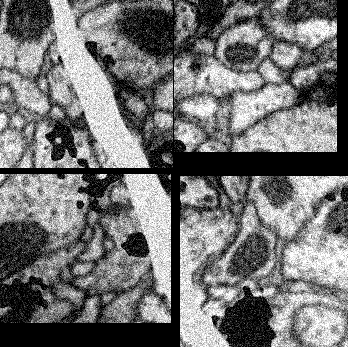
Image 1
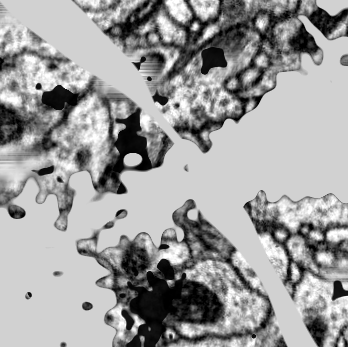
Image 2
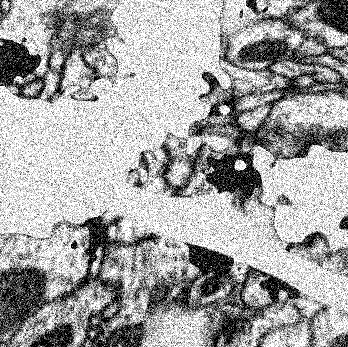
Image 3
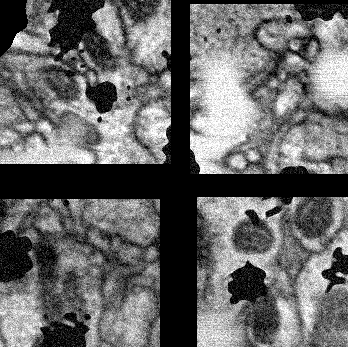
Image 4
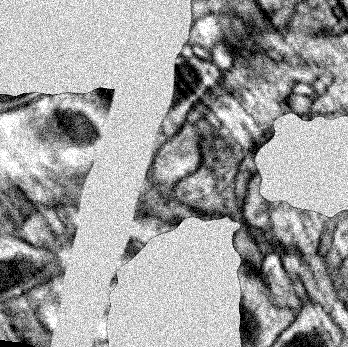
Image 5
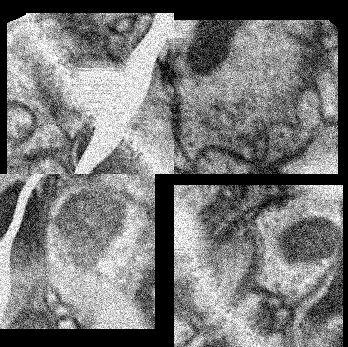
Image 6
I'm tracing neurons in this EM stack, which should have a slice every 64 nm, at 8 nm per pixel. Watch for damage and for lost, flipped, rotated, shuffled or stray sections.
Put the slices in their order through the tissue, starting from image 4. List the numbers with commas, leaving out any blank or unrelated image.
4, 3, 2, 1, 5, 6

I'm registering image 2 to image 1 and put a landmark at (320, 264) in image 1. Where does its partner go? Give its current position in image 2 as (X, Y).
(55, 76)

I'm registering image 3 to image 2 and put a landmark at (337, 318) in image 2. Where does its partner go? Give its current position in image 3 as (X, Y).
(12, 28)

